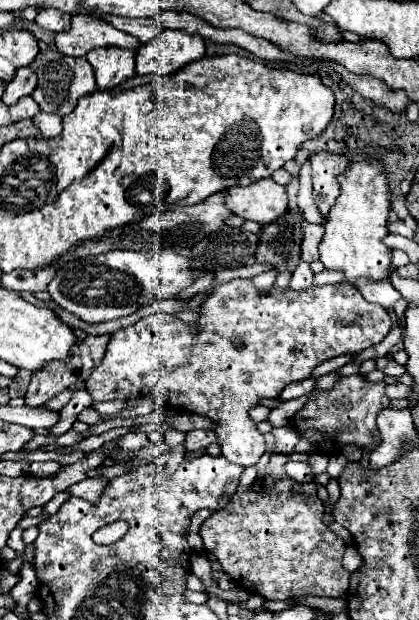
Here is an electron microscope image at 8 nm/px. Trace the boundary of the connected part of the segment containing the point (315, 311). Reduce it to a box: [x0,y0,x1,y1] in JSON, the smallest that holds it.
[86,280,392,468]

